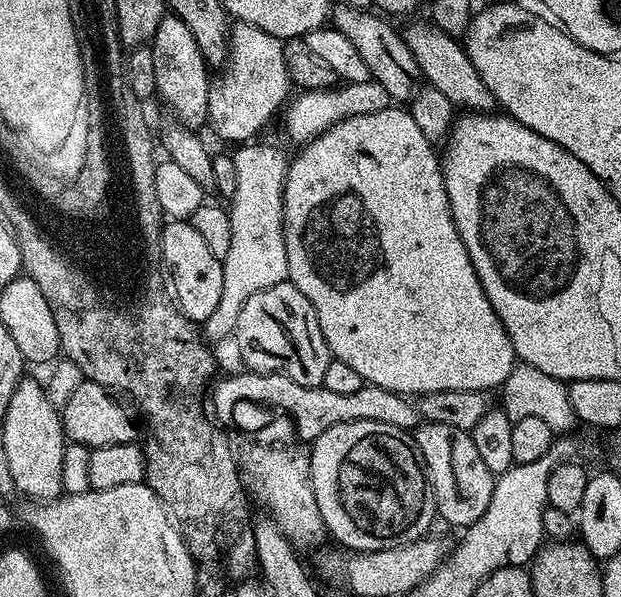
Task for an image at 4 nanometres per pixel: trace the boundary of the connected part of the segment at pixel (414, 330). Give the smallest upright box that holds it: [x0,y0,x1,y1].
[281,105,515,397]

